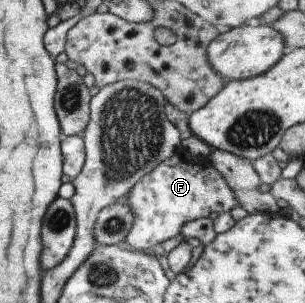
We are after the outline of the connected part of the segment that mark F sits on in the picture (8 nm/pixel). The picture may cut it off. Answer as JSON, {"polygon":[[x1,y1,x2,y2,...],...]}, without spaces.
{"polygon":[[179,147,174,154,162,161,149,174,143,176,123,198,133,214,133,225,125,241,133,249,152,249,176,236,183,224,207,217,209,212,222,213,239,205,225,180,207,160,191,156]]}

